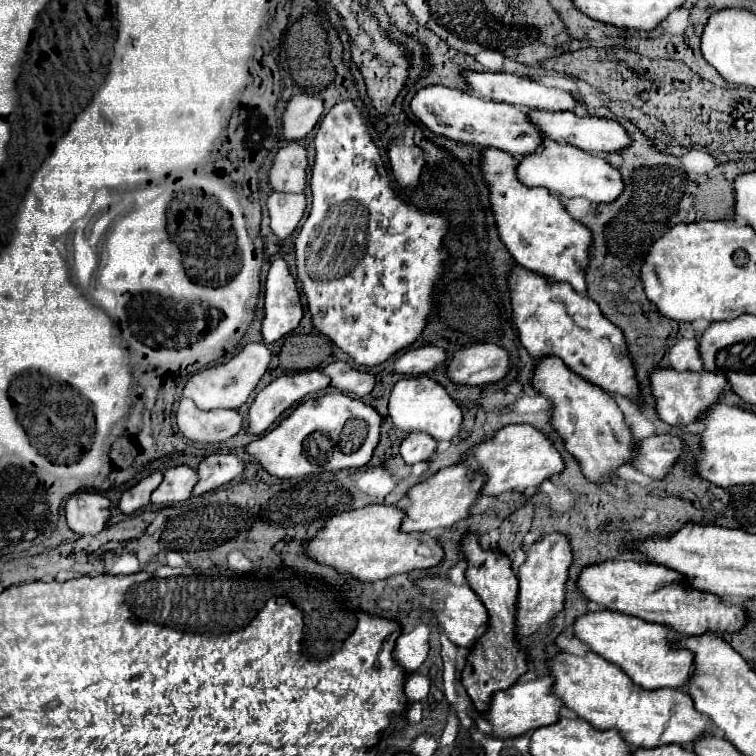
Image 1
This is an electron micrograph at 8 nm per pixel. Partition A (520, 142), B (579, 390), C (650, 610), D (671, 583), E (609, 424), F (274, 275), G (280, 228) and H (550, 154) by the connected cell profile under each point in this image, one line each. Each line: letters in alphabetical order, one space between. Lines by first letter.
A
B E
C D
F
G
H

